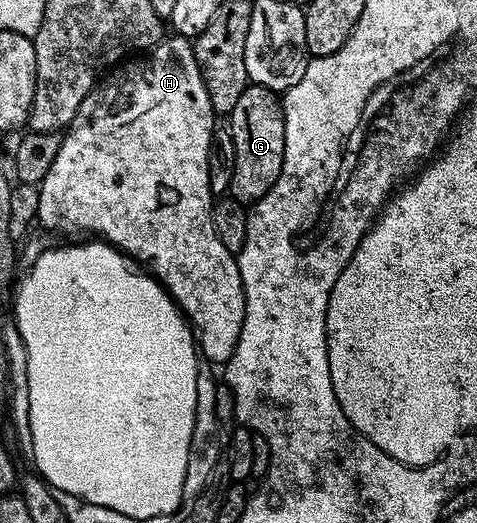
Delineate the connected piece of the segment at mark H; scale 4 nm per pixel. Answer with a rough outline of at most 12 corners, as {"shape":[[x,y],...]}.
{"shape":[[167,36],[95,85],[37,224],[149,270],[222,367],[244,327],[212,223],[216,114]]}

